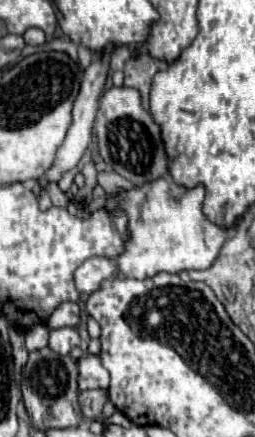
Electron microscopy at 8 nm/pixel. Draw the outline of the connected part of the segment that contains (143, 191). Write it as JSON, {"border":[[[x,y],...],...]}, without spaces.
{"border":[[[165,178],[137,186],[117,196],[109,196],[109,204],[105,208],[109,212],[115,206],[125,208],[131,232],[131,240],[125,244],[127,250],[119,258],[115,258],[121,272],[119,278],[143,280],[159,272],[177,274],[181,270],[209,268],[215,262],[221,246],[235,236],[239,222],[231,228],[221,228],[207,220],[207,216],[203,214],[203,196],[205,188],[201,184],[195,188],[183,188]]]}

